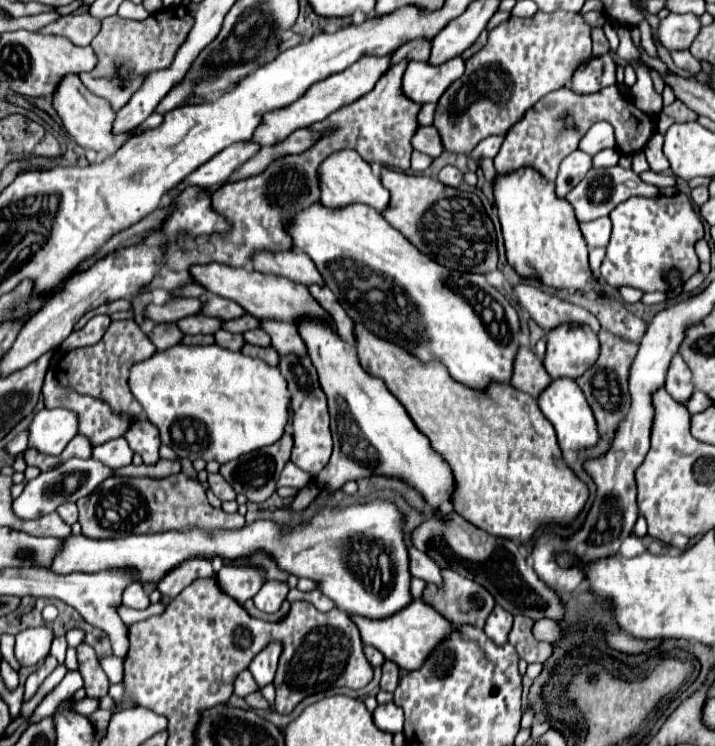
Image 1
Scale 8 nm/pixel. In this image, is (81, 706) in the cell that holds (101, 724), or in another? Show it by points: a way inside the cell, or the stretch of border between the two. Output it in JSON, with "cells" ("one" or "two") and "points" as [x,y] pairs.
{"cells":"two","points":[[88,717],[99,708]]}

